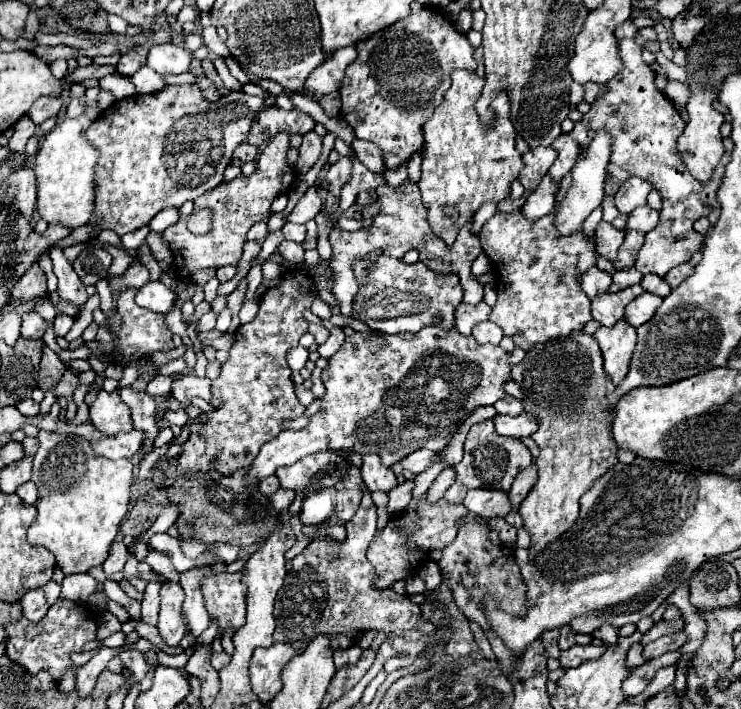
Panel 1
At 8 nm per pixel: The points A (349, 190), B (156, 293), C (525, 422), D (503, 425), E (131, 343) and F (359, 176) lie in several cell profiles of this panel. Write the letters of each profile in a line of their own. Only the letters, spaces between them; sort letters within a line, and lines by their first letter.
A F
B
C D
E

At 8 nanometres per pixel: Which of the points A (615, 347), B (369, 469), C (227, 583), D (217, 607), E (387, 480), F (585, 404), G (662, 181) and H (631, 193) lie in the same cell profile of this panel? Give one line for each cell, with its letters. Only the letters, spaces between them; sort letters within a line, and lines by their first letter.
A
B E
C D
F
G
H

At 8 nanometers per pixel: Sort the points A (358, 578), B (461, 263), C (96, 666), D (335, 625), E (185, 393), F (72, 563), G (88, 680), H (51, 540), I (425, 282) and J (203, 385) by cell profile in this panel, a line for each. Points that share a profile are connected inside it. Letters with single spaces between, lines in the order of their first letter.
A D
B
C G
E J
F H
I

